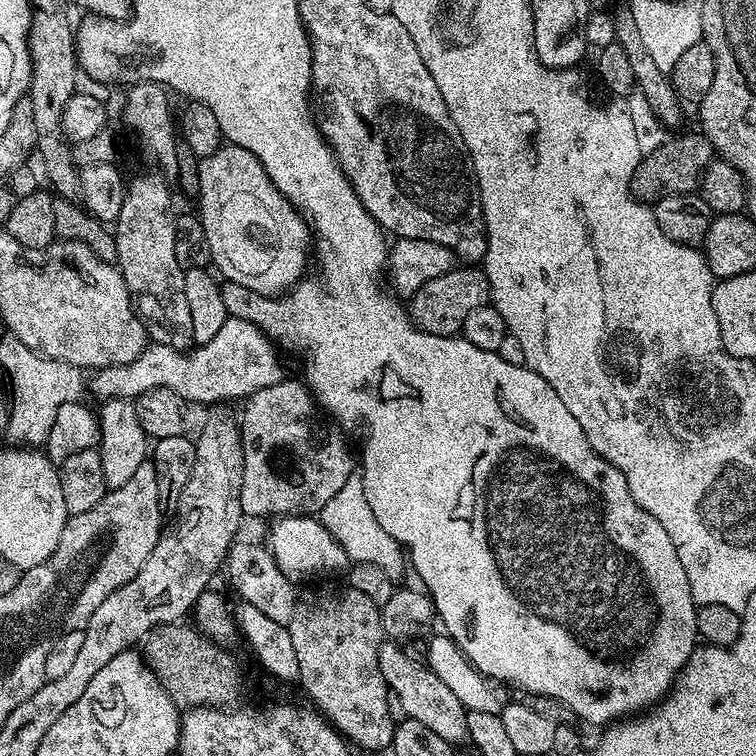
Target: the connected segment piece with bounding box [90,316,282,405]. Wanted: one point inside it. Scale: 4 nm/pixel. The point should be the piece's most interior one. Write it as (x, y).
(239, 361)

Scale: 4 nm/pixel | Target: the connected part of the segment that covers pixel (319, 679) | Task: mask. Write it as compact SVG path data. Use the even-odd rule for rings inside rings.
M349 588L343 591L340 596L332 596L326 600L316 598L313 602L299 603L294 610L294 618L290 618L286 627L290 642L294 642L294 654L298 657L299 687L308 691L317 704L315 707L327 717L341 736L351 741L357 749L369 748L376 752L379 748L387 749L391 745L394 731L390 689L382 678L378 662L380 645L385 639L384 630L380 626L380 608L366 594Z

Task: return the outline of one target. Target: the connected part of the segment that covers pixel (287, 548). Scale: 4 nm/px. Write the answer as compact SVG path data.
M285 516L275 519L271 524L269 551L276 565L295 584L328 578L334 574L345 573L350 561L343 546L319 519L306 516Z

